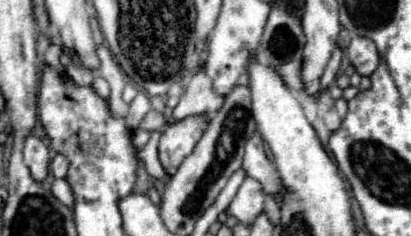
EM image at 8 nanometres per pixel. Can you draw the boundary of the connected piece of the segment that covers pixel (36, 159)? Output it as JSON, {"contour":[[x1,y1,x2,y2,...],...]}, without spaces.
{"contour":[[27,136,23,140,23,158,25,158,25,164,29,166,31,170,31,176,41,182,45,180,47,172,49,172,49,148,45,146,45,142,41,138,35,138,35,136]]}

